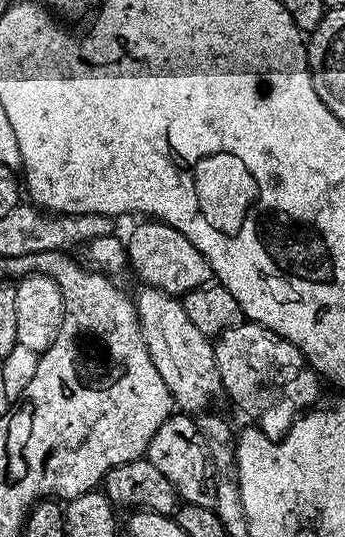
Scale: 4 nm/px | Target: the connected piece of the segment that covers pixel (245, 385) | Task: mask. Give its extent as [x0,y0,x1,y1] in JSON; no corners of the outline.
[214,321,321,415]

